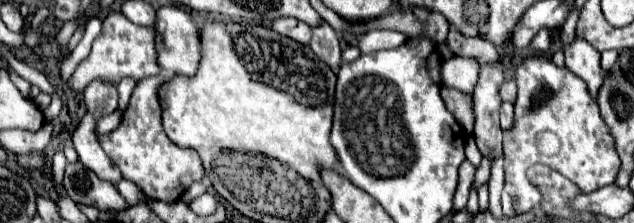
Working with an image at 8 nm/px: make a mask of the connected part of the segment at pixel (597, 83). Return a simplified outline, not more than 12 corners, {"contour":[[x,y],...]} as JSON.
{"contour":[[574,36],[564,48],[566,68],[592,96],[602,86],[600,52]]}

